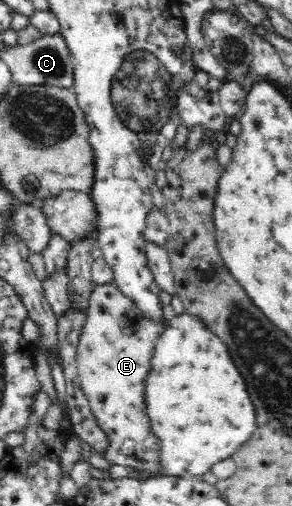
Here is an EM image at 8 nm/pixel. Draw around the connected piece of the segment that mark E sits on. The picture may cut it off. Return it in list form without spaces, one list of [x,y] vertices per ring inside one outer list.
[[[115,282],[97,284],[93,286],[93,292],[89,296],[86,318],[76,346],[80,389],[89,401],[97,424],[110,438],[110,447],[104,458],[111,465],[132,467],[136,470],[136,474],[147,472],[155,475],[159,472],[159,445],[155,435],[151,434],[147,413],[144,411],[143,382],[147,378],[147,368],[151,368],[155,342],[165,329],[165,324],[154,320],[154,317],[146,316],[138,304],[123,293]]]

